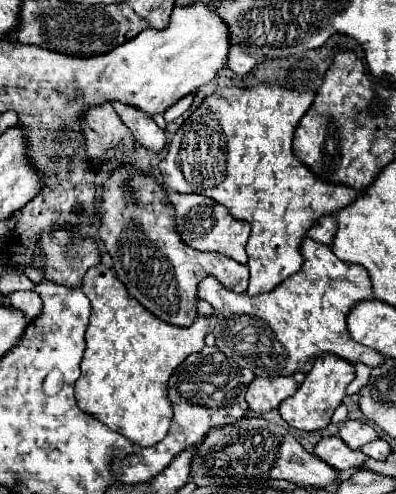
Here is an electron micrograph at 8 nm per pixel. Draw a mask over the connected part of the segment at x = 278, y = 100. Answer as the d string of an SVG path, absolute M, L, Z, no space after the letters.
M259 84L255 88L219 88L213 96L205 98L205 102L195 108L195 112L181 124L177 134L167 146L167 154L161 168L163 184L173 192L193 192L213 198L215 202L227 206L233 218L245 220L251 224L251 236L247 242L249 262L247 268L251 272L247 294L255 296L261 292L271 292L277 284L281 284L287 276L297 272L303 266L301 256L301 240L307 230L321 218L335 214L337 210L349 206L357 198L357 192L341 186L327 184L319 178L313 178L313 172L295 158L291 150L293 132L309 110L313 102L313 94L301 94L293 90L283 90L271 84Z

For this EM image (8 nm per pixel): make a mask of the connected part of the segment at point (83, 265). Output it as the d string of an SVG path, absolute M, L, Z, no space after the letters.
M73 230L45 232L39 246L45 252L47 262L45 278L61 286L81 286L85 272L101 262L97 244Z

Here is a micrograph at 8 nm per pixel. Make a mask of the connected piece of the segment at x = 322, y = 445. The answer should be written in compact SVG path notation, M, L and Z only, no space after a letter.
M327 436L327 438L321 438L315 448L313 448L313 454L319 456L323 462L327 462L331 468L335 470L347 470L347 468L355 468L355 466L361 466L367 456L359 450L351 450L347 448L345 442L341 442L341 438L337 436Z

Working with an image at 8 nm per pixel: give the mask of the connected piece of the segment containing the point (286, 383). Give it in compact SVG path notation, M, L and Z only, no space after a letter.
M289 376L289 378L255 378L249 388L247 388L247 404L249 410L263 414L269 412L273 408L279 408L279 404L293 396L297 392L297 382Z

